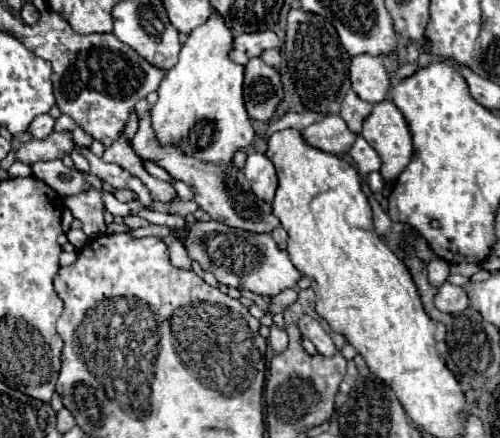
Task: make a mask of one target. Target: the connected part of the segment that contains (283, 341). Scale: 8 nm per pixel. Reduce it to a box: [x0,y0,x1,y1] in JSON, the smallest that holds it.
[268,325,288,353]

